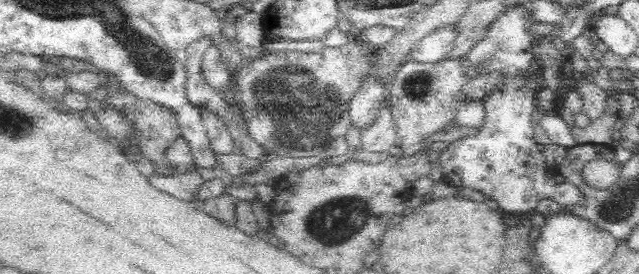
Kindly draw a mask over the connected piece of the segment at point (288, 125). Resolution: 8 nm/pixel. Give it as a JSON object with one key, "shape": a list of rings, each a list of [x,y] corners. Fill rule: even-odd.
{"shape":[[[352,36],[342,47],[324,48],[318,53],[298,50],[272,51],[259,59],[247,61],[233,75],[235,91],[239,93],[243,112],[241,120],[257,144],[281,156],[302,158],[323,156],[324,151],[337,137],[346,135],[351,117],[348,115],[350,102],[361,87],[363,75],[369,71],[369,49]]]}

